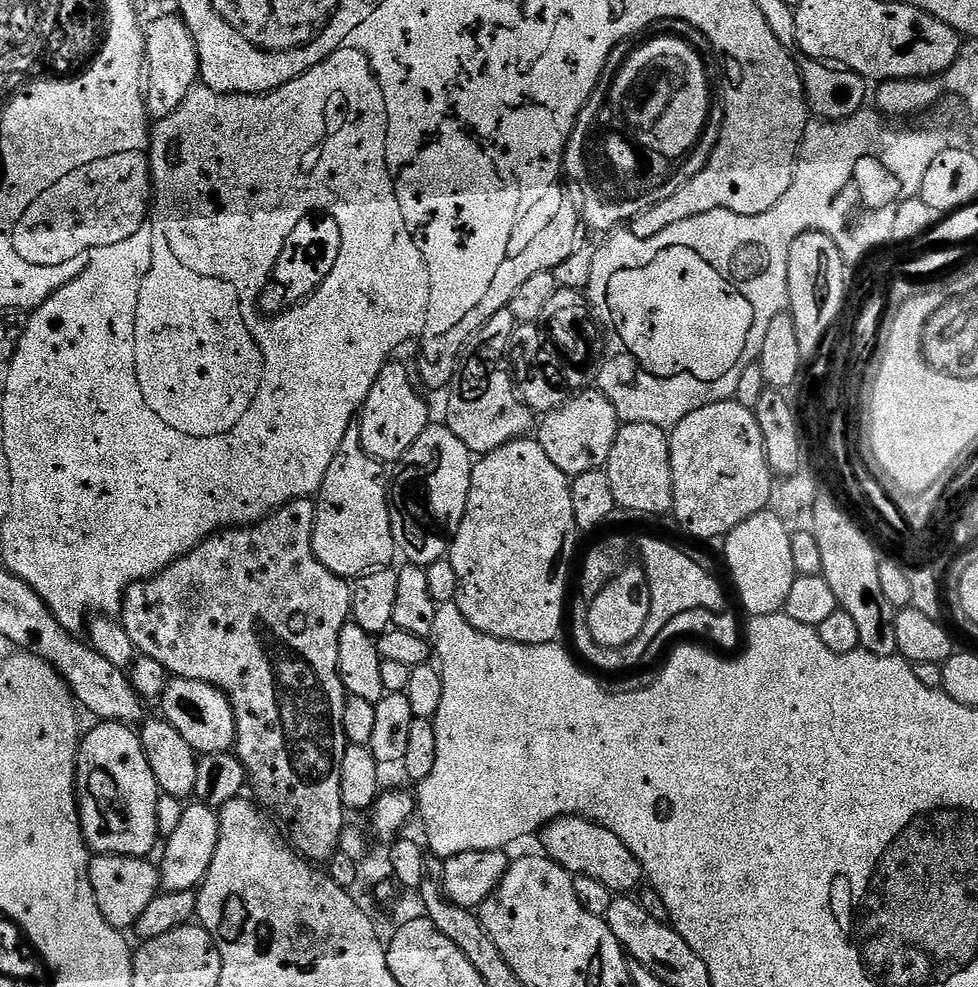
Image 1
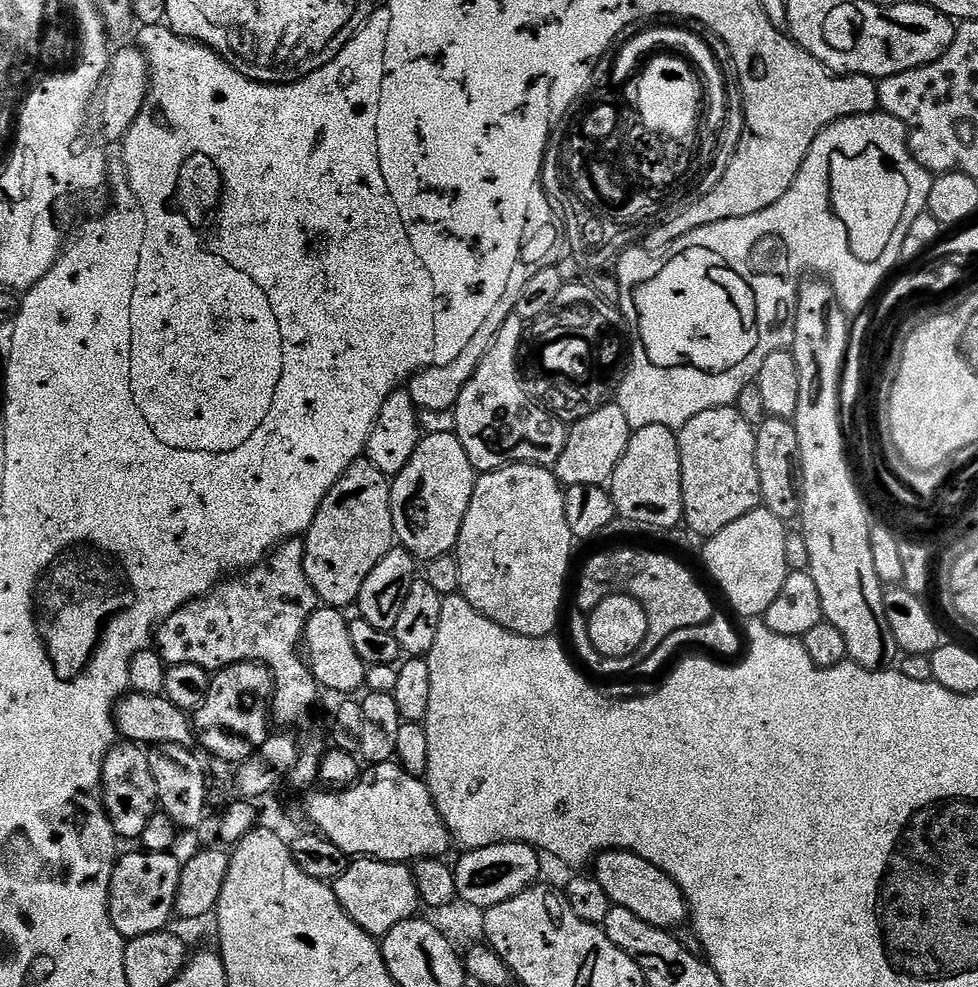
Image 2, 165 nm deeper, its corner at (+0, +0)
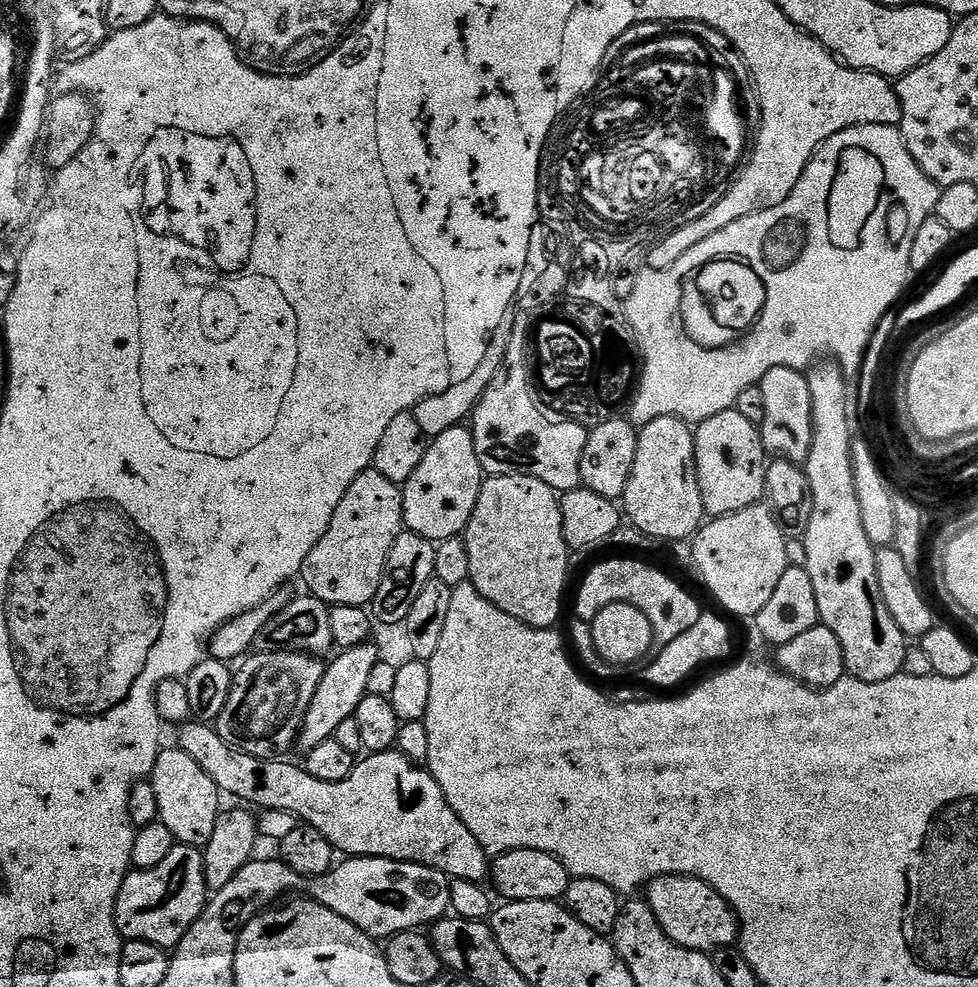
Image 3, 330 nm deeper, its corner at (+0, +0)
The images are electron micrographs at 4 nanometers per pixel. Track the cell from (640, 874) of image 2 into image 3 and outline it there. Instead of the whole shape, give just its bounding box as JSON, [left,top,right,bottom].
[646,876,740,953]

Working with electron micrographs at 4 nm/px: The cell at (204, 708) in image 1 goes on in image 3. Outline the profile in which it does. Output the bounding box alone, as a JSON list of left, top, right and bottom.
[214,650,325,760]

